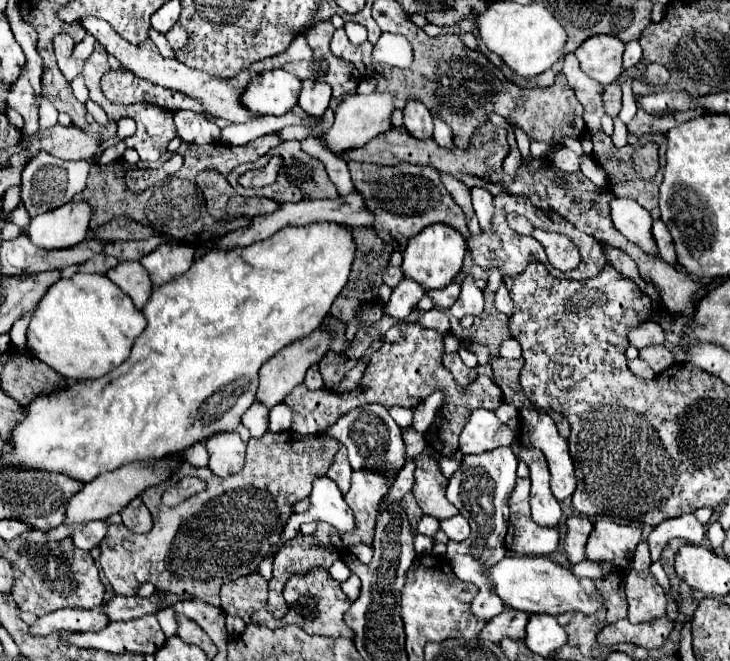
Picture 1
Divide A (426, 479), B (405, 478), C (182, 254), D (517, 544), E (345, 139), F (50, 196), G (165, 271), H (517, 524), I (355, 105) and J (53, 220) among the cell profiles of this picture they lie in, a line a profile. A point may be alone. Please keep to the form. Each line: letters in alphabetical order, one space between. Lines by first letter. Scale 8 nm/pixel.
A
B
C G
D H
E I
F
J

